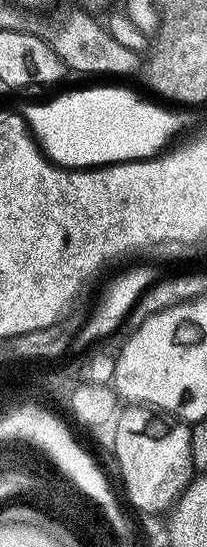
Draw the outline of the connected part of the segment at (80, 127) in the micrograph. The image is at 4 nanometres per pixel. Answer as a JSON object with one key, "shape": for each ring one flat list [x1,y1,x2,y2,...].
{"shape":[[76,88,41,104,22,108,24,121,44,150,45,156,66,168,92,164,92,160,125,160,141,158,160,147,171,132,187,118,178,116,171,107,151,104,128,88]]}

